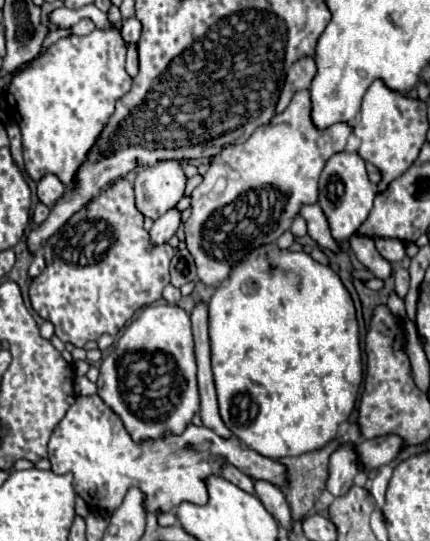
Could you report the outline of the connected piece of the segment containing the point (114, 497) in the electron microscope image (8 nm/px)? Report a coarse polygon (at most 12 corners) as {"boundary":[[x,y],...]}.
{"boundary":[[98,394],[48,442],[92,512],[128,488],[146,510],[206,504],[224,460],[286,488],[286,468],[234,436],[190,424],[134,444]]}

